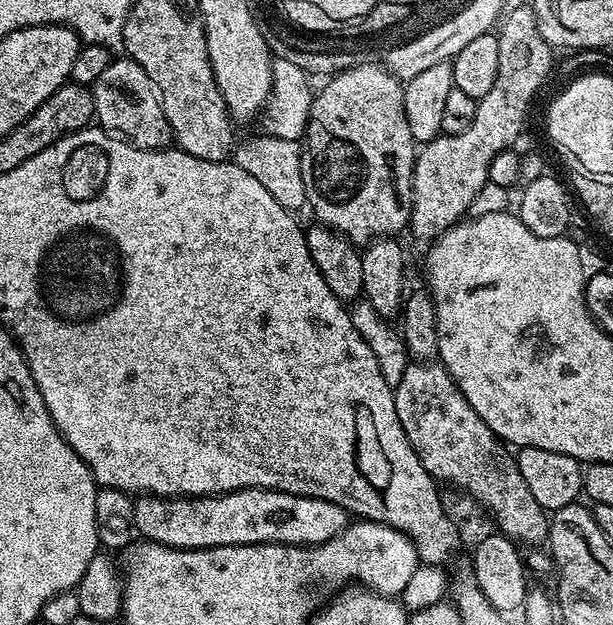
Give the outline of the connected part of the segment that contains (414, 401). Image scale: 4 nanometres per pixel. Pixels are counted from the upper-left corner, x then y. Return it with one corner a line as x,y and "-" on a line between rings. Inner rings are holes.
437,361
410,362
403,373
403,381
399,381
399,385
393,388
393,400
395,413
399,413
399,425
403,425
407,441
411,441
423,469
427,469
432,479
442,484
449,483
445,485
469,495
482,508
485,506
497,522
496,530
514,543
544,544
548,540
550,516
539,505
539,501
531,497
531,489
527,489
523,473
519,473
516,458
511,454
510,448
498,439
497,434
483,421
483,417
479,417
479,413
475,413
475,409
467,405
467,397
463,397
453,378
449,376
447,368

